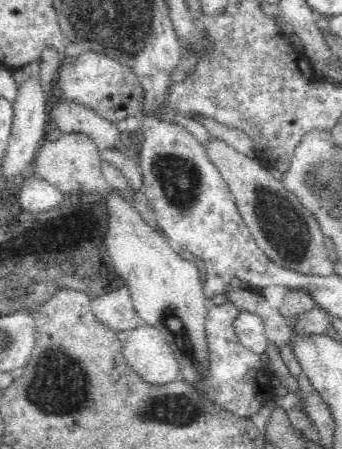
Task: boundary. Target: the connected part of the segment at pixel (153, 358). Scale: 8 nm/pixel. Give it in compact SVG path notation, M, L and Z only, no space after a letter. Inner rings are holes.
M141 325L130 330L123 344L127 363L143 381L164 385L180 378L180 366L173 350L156 327Z

